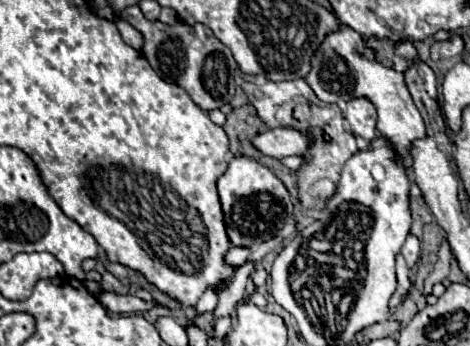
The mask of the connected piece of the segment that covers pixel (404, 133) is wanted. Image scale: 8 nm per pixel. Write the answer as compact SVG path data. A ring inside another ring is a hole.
M343 27L339 33L327 35L327 39L321 43L321 47L317 49L311 61L307 83L315 91L315 95L325 103L351 101L355 97L369 99L375 105L377 115L379 115L377 131L393 147L397 165L401 165L403 169L409 169L413 165L413 157L411 157L413 141L427 135L423 117L413 105L403 73L397 73L395 69L389 69L377 63L371 57L371 51L365 47L363 37L357 31Z

